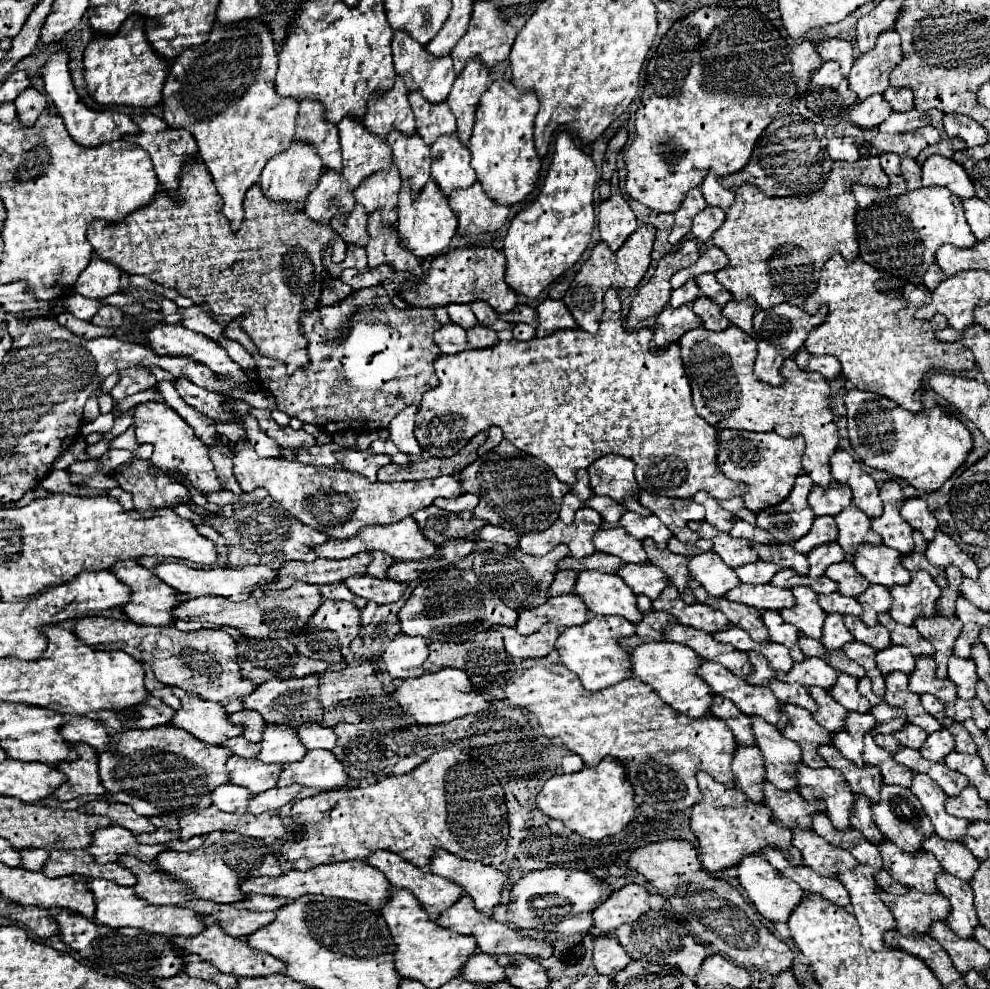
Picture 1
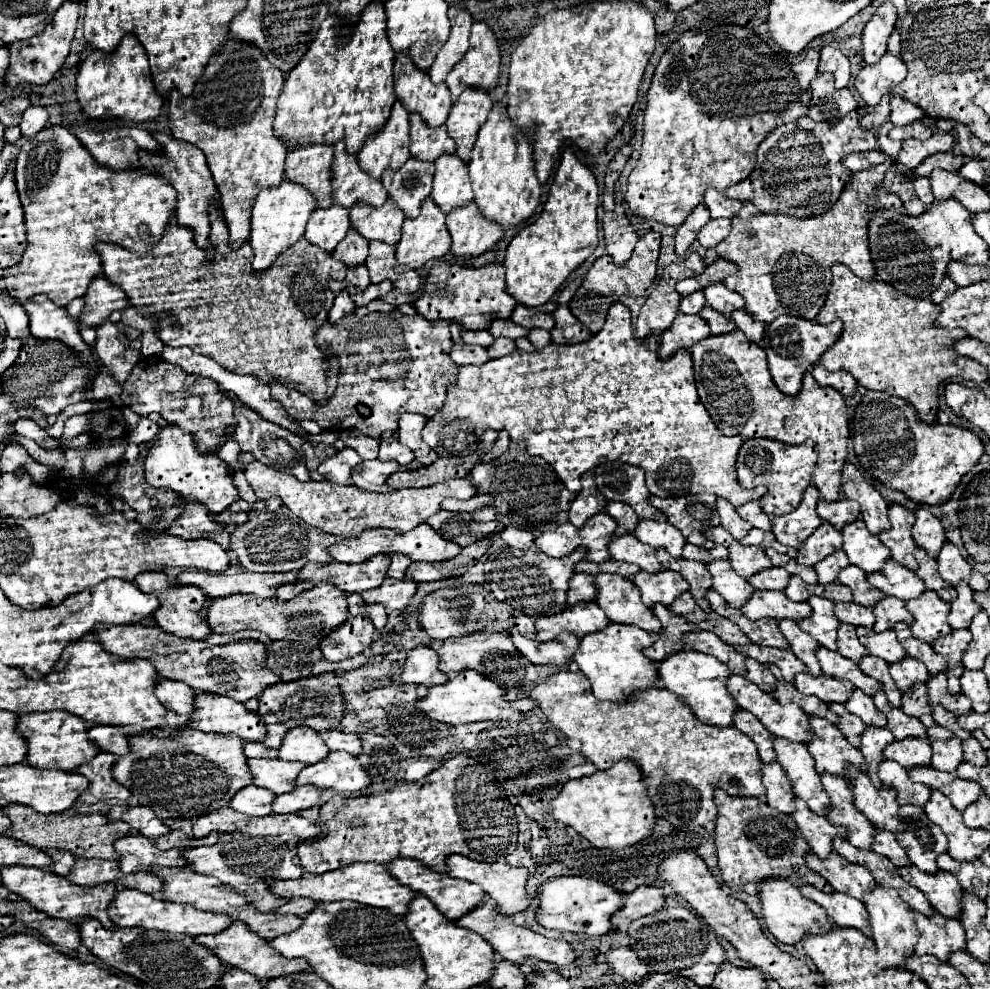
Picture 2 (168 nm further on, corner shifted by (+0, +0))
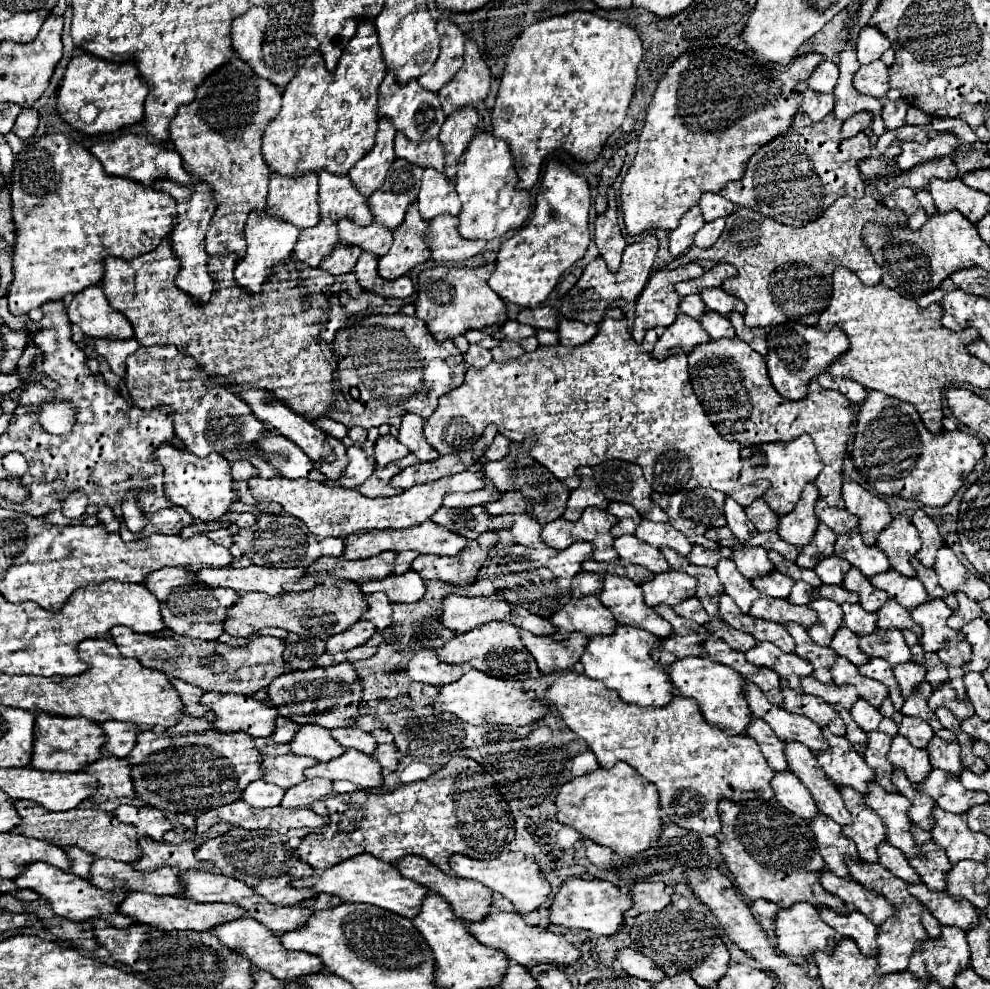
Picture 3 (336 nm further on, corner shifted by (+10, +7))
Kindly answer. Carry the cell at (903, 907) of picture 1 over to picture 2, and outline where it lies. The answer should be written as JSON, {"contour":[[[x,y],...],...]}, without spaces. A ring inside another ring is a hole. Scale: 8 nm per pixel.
{"contour":[[[912,911],[916,927],[918,927],[918,943],[914,947],[916,955],[936,955],[942,961],[948,961],[948,953],[954,949],[964,949],[964,929],[958,919],[950,919],[934,911],[930,917],[920,911]]]}

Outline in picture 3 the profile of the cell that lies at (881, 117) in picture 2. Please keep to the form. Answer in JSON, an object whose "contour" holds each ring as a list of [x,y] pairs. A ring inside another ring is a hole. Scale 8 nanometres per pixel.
{"contour":[[[856,112],[852,118],[848,118],[842,124],[842,138],[854,138],[856,134],[864,132],[872,124],[872,114],[870,112]]]}

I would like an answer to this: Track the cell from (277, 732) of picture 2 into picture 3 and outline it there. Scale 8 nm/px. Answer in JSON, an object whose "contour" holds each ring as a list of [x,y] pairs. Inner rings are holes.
{"contour":[[[280,716],[276,720],[276,734],[272,734],[272,740],[274,742],[280,742],[280,744],[288,744],[288,740],[292,742],[294,734],[300,730],[300,726],[296,722],[292,722],[290,718],[284,718]]]}

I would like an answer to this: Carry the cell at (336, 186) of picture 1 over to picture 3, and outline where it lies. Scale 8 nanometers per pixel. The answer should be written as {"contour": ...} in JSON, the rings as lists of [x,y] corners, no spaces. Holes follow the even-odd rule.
{"contour":[[[320,220],[314,228],[300,232],[292,260],[300,260],[310,268],[318,268],[320,262],[334,250],[336,244],[338,244],[336,224]]]}

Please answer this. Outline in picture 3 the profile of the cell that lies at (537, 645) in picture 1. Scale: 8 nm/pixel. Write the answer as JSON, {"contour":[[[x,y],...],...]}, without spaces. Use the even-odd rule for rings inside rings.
{"contour":[[[522,630],[522,642],[536,658],[540,672],[550,674],[570,670],[580,660],[588,638],[584,634],[572,634],[572,638],[554,640],[552,636],[536,636]]]}

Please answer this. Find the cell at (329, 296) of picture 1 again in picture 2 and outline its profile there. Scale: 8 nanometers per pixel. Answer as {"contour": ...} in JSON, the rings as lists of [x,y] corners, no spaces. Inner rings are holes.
{"contour":[[[344,289],[344,291],[340,291],[338,295],[336,295],[336,299],[334,299],[334,305],[332,305],[332,309],[330,309],[330,313],[328,313],[328,321],[330,323],[336,323],[340,317],[344,317],[344,315],[348,315],[350,311],[354,311],[354,301],[350,299],[350,295],[348,295],[348,291]]]}

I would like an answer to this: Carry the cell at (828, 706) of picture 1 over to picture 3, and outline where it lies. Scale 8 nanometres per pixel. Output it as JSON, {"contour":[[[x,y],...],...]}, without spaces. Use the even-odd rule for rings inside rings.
{"contour":[[[836,708],[836,712],[840,714],[840,716],[844,716],[846,718],[846,738],[852,742],[852,746],[854,746],[854,750],[856,752],[860,752],[860,754],[864,754],[864,750],[866,750],[866,746],[868,746],[868,734],[866,732],[862,732],[856,724],[854,724],[854,720],[852,720],[852,716],[844,710],[844,708]]]}

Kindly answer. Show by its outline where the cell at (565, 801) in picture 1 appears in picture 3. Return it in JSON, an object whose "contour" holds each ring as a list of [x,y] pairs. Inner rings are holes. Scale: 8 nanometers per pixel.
{"contour":[[[618,762],[610,770],[598,768],[590,774],[572,778],[568,784],[564,784],[560,788],[558,798],[556,798],[556,806],[558,806],[560,824],[566,824],[566,826],[578,830],[584,838],[588,838],[596,844],[612,848],[620,856],[634,856],[634,854],[640,854],[640,852],[652,848],[658,842],[660,832],[662,832],[660,798],[658,798],[656,786],[652,786],[652,782],[648,782],[646,778],[636,774],[636,770],[632,770],[632,766],[628,766],[626,762]]]}

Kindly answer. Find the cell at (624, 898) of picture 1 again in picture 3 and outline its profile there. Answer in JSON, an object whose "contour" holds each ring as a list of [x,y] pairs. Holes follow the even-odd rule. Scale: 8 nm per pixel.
{"contour":[[[640,882],[632,888],[632,898],[634,898],[634,906],[626,912],[626,918],[634,918],[642,912],[660,912],[662,908],[666,908],[672,900],[670,894],[666,892],[666,884],[658,882],[658,884],[648,884],[648,882]]]}

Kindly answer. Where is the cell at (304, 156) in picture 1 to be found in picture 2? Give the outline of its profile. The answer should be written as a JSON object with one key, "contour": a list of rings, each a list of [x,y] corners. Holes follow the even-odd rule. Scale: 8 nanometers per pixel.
{"contour":[[[284,179],[278,187],[266,187],[258,193],[254,209],[252,209],[252,233],[250,245],[254,249],[252,269],[266,269],[274,259],[294,245],[302,235],[310,213],[314,211],[316,199],[314,195],[300,183]]]}

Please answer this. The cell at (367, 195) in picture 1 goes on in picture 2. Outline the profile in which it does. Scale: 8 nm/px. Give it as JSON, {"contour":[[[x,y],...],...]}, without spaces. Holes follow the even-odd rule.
{"contour":[[[386,199],[386,203],[380,207],[364,205],[358,201],[350,207],[350,221],[352,227],[356,227],[358,233],[364,235],[368,241],[378,239],[396,245],[400,241],[400,227],[404,215],[392,199]]]}

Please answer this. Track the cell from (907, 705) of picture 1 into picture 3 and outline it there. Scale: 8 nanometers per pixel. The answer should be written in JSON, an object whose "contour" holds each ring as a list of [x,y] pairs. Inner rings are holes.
{"contour":[[[922,682],[922,684],[912,692],[912,696],[906,698],[902,712],[904,712],[906,716],[914,716],[914,718],[922,718],[922,720],[926,720],[926,722],[934,728],[936,736],[944,738],[946,742],[956,742],[956,734],[954,734],[952,730],[946,730],[946,728],[938,722],[934,710],[928,706],[928,698],[930,698],[930,694],[932,694],[932,686],[928,686],[926,682]]]}

